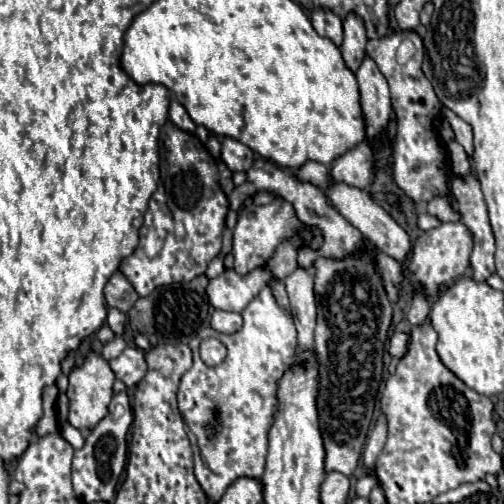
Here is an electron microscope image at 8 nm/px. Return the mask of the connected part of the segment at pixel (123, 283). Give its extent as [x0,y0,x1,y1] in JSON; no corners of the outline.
[105,272,139,312]

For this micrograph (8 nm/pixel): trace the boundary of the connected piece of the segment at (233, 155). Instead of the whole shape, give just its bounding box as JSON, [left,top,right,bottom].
[221,138,253,172]

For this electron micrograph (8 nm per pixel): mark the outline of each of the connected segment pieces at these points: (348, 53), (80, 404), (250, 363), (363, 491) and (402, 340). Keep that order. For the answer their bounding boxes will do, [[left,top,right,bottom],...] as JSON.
[[341,16,367,72],[67,352,115,432],[177,276,297,502],[355,476,377,498],[389,332,409,358]]

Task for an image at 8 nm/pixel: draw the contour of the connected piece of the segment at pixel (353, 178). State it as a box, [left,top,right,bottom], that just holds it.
[331,142,375,190]

